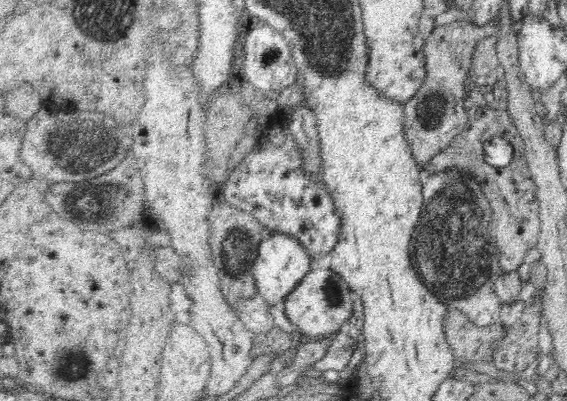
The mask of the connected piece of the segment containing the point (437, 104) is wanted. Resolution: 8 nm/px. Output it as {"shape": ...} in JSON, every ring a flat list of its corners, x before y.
{"shape":[[459,18,456,22,435,27,425,36,426,76,419,91,404,102,404,134,422,177,429,175,428,161,445,151,469,123,470,113,463,107,463,89,471,53,480,40,496,34,497,19,484,26,475,26,469,19]]}

